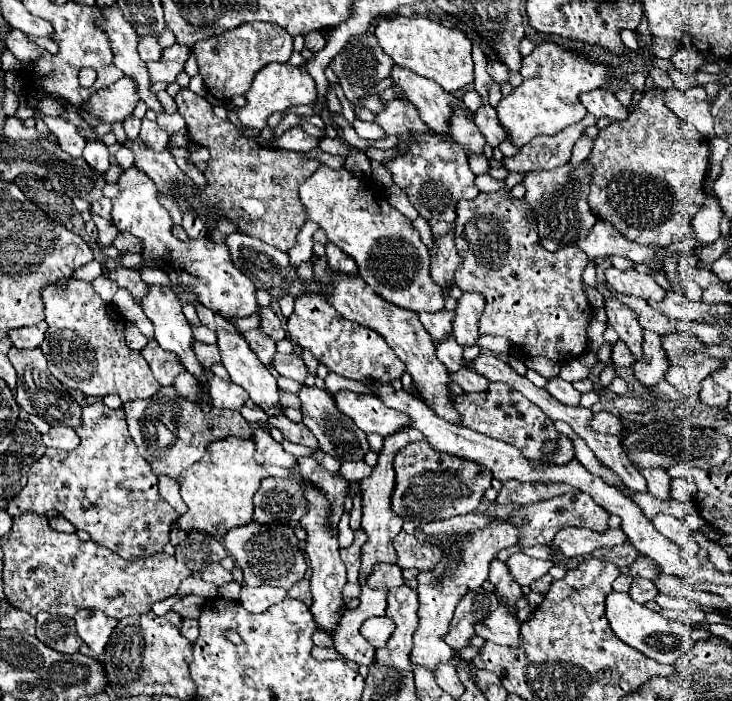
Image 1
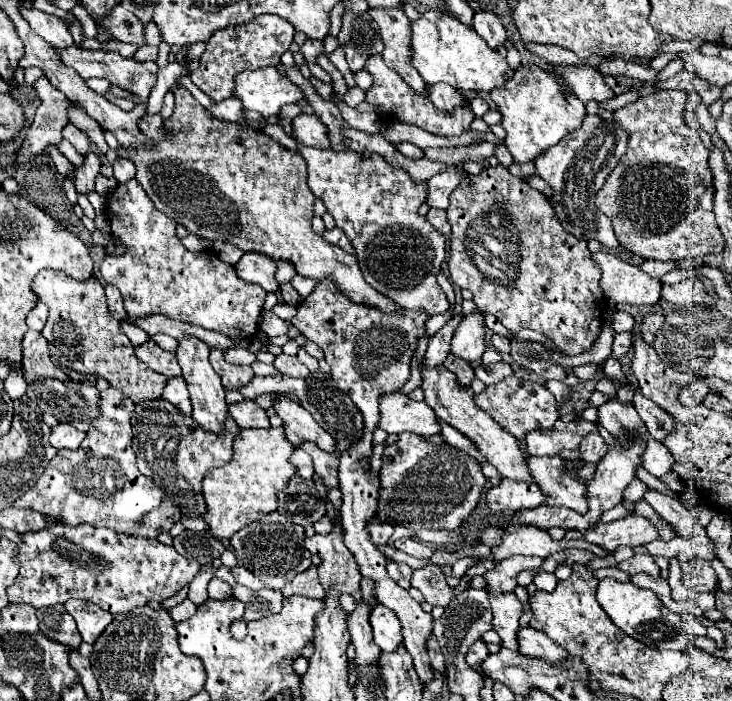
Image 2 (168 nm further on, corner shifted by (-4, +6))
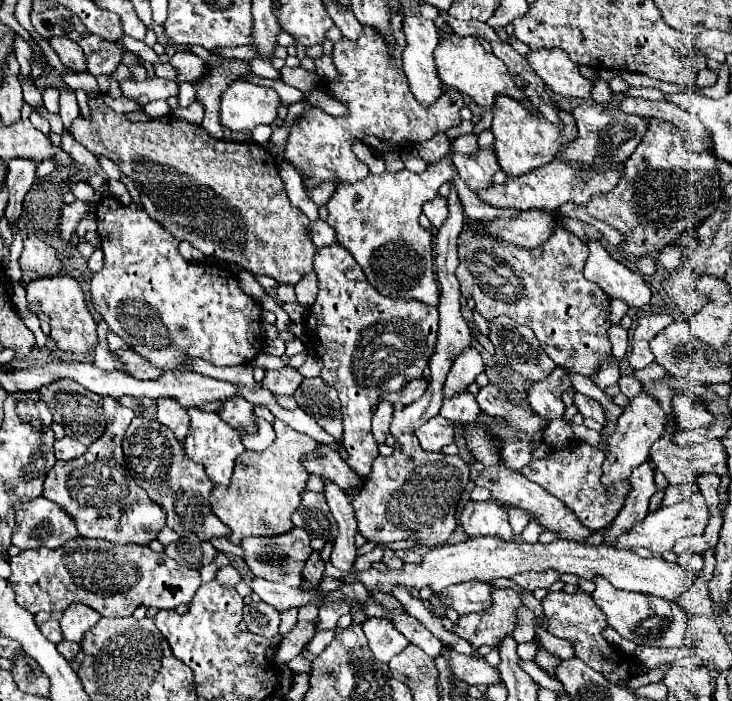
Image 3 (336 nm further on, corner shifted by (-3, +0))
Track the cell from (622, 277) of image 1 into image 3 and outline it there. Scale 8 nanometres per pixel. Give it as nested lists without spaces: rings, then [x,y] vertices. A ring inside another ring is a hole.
[[[588,241],[588,259],[584,277],[600,285],[610,299],[622,299],[630,307],[642,307],[650,301],[650,289],[640,273],[630,271],[622,263],[614,261],[600,241]]]

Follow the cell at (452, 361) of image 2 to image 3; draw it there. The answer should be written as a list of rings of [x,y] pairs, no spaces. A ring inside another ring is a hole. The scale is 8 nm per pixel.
[[[466,391],[466,393],[456,395],[452,399],[444,399],[442,409],[440,409],[440,415],[444,419],[448,419],[454,427],[470,425],[470,423],[474,423],[478,419],[480,407],[476,403],[476,397]]]

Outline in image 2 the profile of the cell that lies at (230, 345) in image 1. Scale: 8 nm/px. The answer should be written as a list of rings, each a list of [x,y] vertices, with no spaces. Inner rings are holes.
[[[273,393],[273,399],[273,409],[283,421],[285,437],[289,443],[297,447],[303,441],[315,441],[323,451],[335,453],[335,439],[327,431],[323,431],[299,403],[291,403],[285,395],[279,393]]]

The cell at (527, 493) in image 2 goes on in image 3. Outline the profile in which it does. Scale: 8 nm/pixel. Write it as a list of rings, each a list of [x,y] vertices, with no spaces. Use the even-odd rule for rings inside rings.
[[[494,499],[482,503],[468,501],[458,517],[460,527],[468,537],[496,537],[502,541],[512,541],[512,527],[502,507],[504,505]]]

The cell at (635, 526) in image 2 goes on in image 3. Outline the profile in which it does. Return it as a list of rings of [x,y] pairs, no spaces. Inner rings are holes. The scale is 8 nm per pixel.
[[[682,501],[678,505],[672,505],[672,507],[660,507],[656,513],[648,513],[646,519],[642,523],[638,523],[634,529],[630,529],[622,537],[618,537],[614,547],[618,547],[618,549],[646,547],[646,549],[650,549],[654,553],[664,553],[664,551],[670,551],[674,547],[674,543],[678,539],[682,539],[682,537],[702,535],[708,521],[710,521],[708,515],[702,513],[702,511],[696,511],[692,505],[688,505],[688,501]]]

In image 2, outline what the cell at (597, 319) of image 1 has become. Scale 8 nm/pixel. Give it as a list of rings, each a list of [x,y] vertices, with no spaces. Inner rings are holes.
[[[615,311],[615,313],[613,313],[613,317],[611,317],[611,329],[613,329],[615,333],[629,331],[629,329],[633,329],[633,325],[635,325],[633,317],[631,317],[631,315],[627,315],[625,311]]]

